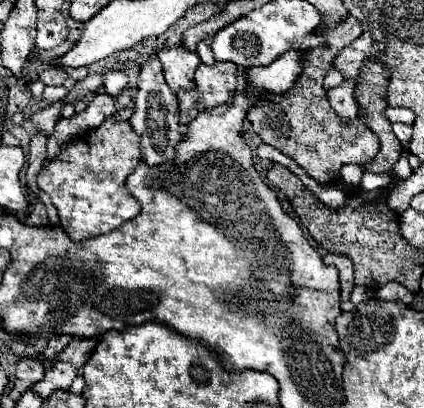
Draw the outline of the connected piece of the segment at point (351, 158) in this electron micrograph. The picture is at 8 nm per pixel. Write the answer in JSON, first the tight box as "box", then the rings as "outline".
{"box":[248,16,380,184],"outline":[[[346,16],[338,26],[326,24],[326,28],[318,28],[318,32],[318,36],[326,40],[326,46],[304,50],[302,74],[296,78],[294,86],[284,94],[264,92],[250,106],[248,120],[252,122],[252,128],[262,138],[262,142],[294,158],[294,162],[298,162],[320,184],[328,184],[340,178],[340,168],[344,164],[366,164],[372,160],[378,154],[380,144],[378,136],[374,136],[374,132],[358,120],[344,122],[338,118],[328,104],[326,90],[322,88],[322,80],[332,68],[336,52],[362,34],[362,24],[354,16]]]}

